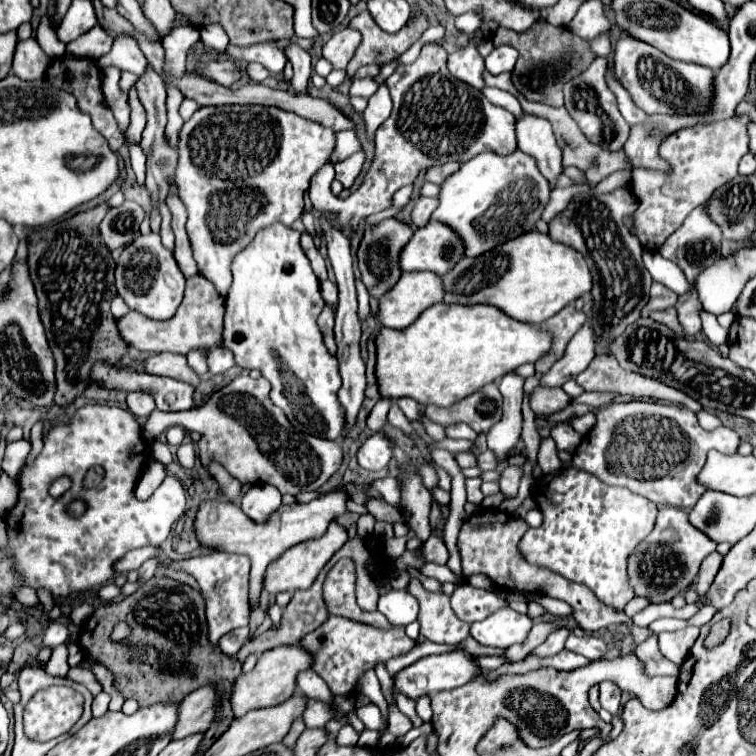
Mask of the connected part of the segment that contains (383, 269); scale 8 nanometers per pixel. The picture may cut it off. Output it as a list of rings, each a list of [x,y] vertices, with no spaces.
[[[385,219],[377,227],[365,225],[365,235],[359,245],[357,259],[359,259],[359,271],[363,277],[363,283],[369,289],[369,293],[373,293],[373,297],[379,299],[381,293],[385,293],[385,289],[397,283],[397,277],[401,275],[401,269],[397,269],[397,253],[401,253],[405,241],[409,241],[411,235],[413,235],[411,225],[401,223],[397,219]]]

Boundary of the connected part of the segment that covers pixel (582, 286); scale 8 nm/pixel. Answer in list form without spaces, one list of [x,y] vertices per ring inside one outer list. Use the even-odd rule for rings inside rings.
[[[539,231],[525,233],[525,237],[517,237],[517,241],[507,241],[481,257],[463,257],[441,279],[445,287],[443,303],[493,305],[505,315],[529,325],[547,321],[591,289],[591,273],[581,253],[555,243]]]

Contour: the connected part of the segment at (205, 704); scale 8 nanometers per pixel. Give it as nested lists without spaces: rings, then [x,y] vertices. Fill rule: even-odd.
[[[197,689],[185,697],[177,709],[173,739],[185,739],[195,733],[205,733],[215,717],[215,689]]]

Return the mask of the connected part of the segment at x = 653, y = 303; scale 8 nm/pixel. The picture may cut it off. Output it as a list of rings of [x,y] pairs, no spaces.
[[[653,281],[653,285],[651,285],[651,299],[649,299],[649,305],[643,309],[643,317],[647,317],[649,311],[667,309],[667,307],[673,307],[675,303],[677,303],[677,295],[671,289],[667,289],[663,283]]]

